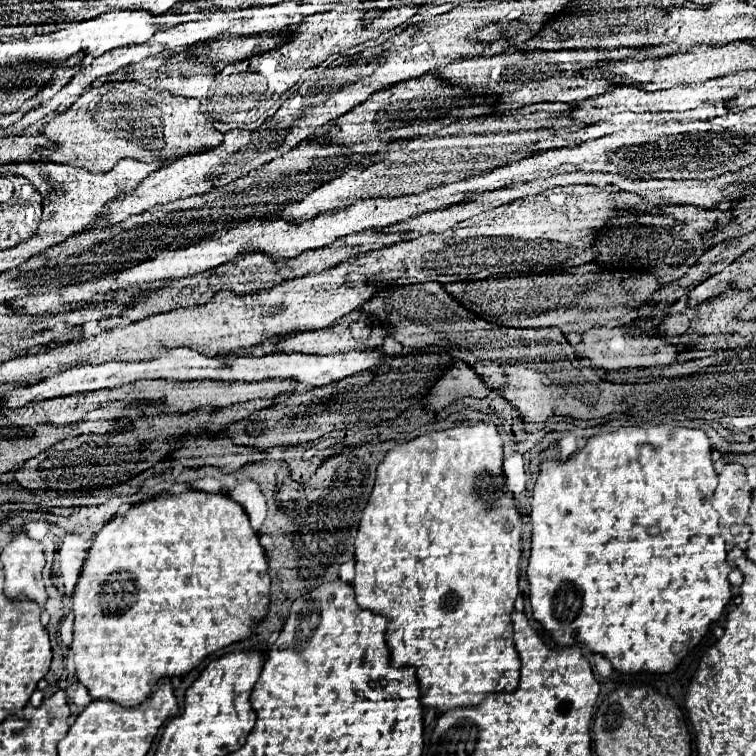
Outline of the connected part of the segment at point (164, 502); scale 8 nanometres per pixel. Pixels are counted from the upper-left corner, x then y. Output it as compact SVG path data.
M187 489L179 495L157 495L149 501L141 501L129 507L129 513L123 517L113 517L109 523L103 525L103 529L93 537L93 545L87 551L87 559L83 565L83 571L79 575L79 581L73 591L73 613L75 613L75 625L73 625L73 659L77 667L77 679L89 689L89 695L93 699L105 699L121 703L123 707L135 707L143 703L155 683L163 677L173 675L185 675L191 669L195 669L207 655L213 651L219 651L235 641L241 641L251 635L251 625L257 623L261 617L267 615L269 605L269 575L267 575L267 557L259 543L257 533L253 531L249 517L245 509L233 501L225 493L205 493L197 489Z

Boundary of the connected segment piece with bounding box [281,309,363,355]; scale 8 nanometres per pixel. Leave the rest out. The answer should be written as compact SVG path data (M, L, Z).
M356 309L330 327L311 331L311 339L303 335L293 335L289 339L283 339L281 345L289 345L289 351L315 353L315 355L331 355L331 353L351 351L351 349L363 349L363 343L355 341L350 333L352 321L358 319L361 312Z

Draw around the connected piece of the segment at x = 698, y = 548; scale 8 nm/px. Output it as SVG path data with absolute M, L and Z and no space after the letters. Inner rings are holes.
M655 425L655 427L621 427L617 431L605 431L591 437L585 447L573 453L569 459L543 461L537 483L533 487L531 503L531 557L527 567L529 579L529 601L533 607L533 617L551 633L557 645L587 645L593 653L605 655L617 671L623 673L669 673L677 663L701 641L711 623L721 619L725 605L731 599L729 571L733 569L725 555L727 543L721 539L719 515L711 507L711 495L717 487L717 473L711 459L711 443L705 431L687 429L675 425Z

